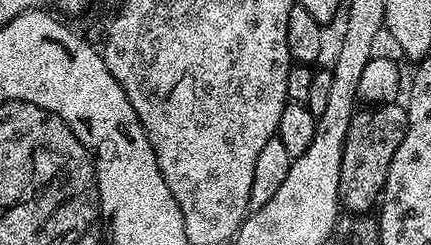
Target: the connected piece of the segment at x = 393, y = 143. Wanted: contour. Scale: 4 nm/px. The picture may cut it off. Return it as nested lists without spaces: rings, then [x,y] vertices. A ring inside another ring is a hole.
[[[401,103],[366,106],[362,109],[355,111],[352,126],[348,126],[340,162],[338,198],[341,207],[350,214],[369,209],[366,208],[369,204],[379,203],[382,187],[388,178],[388,166],[392,166],[392,157],[396,150],[400,150],[400,142],[404,142],[408,126],[408,114]]]

